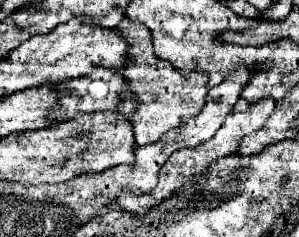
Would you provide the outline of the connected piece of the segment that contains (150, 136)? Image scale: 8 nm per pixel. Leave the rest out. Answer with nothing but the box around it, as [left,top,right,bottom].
[118,17,208,145]

